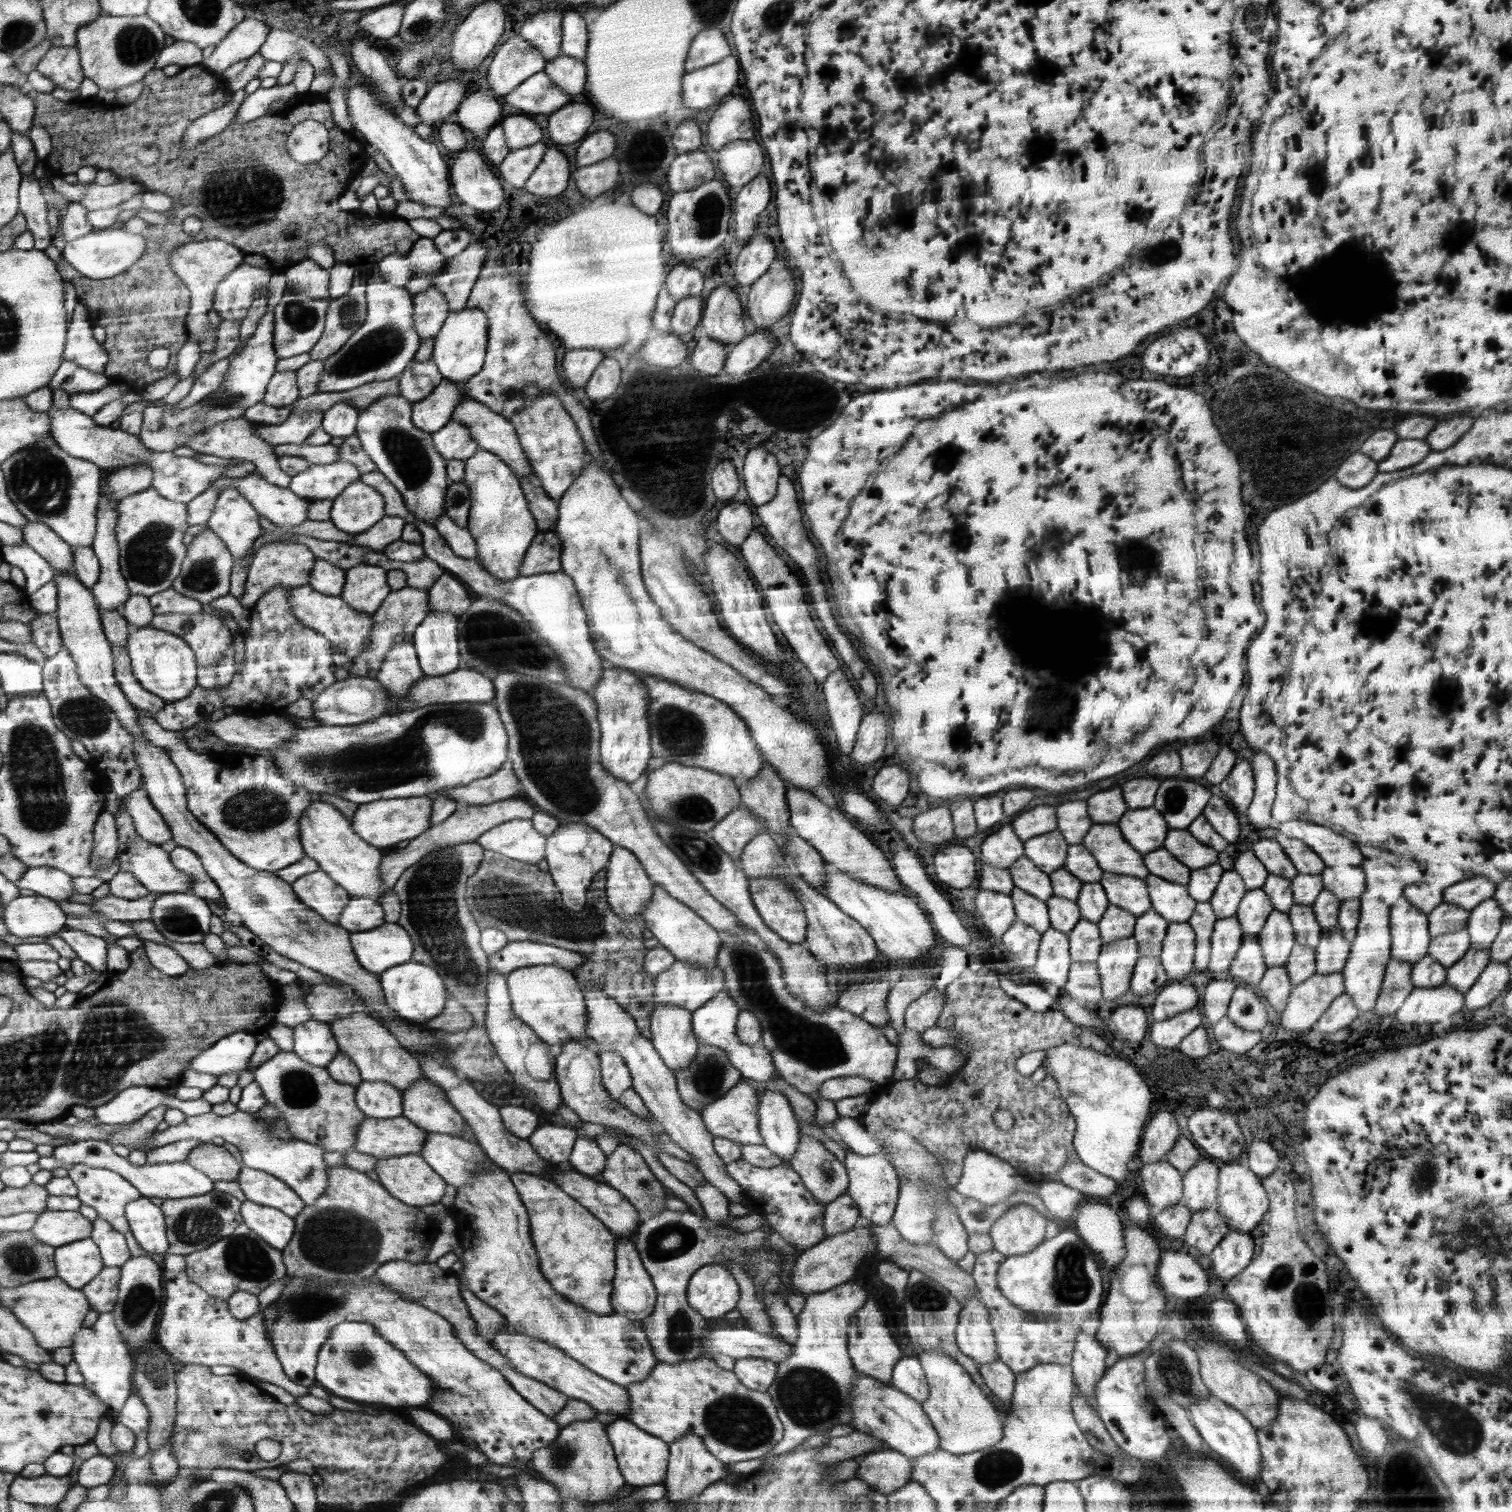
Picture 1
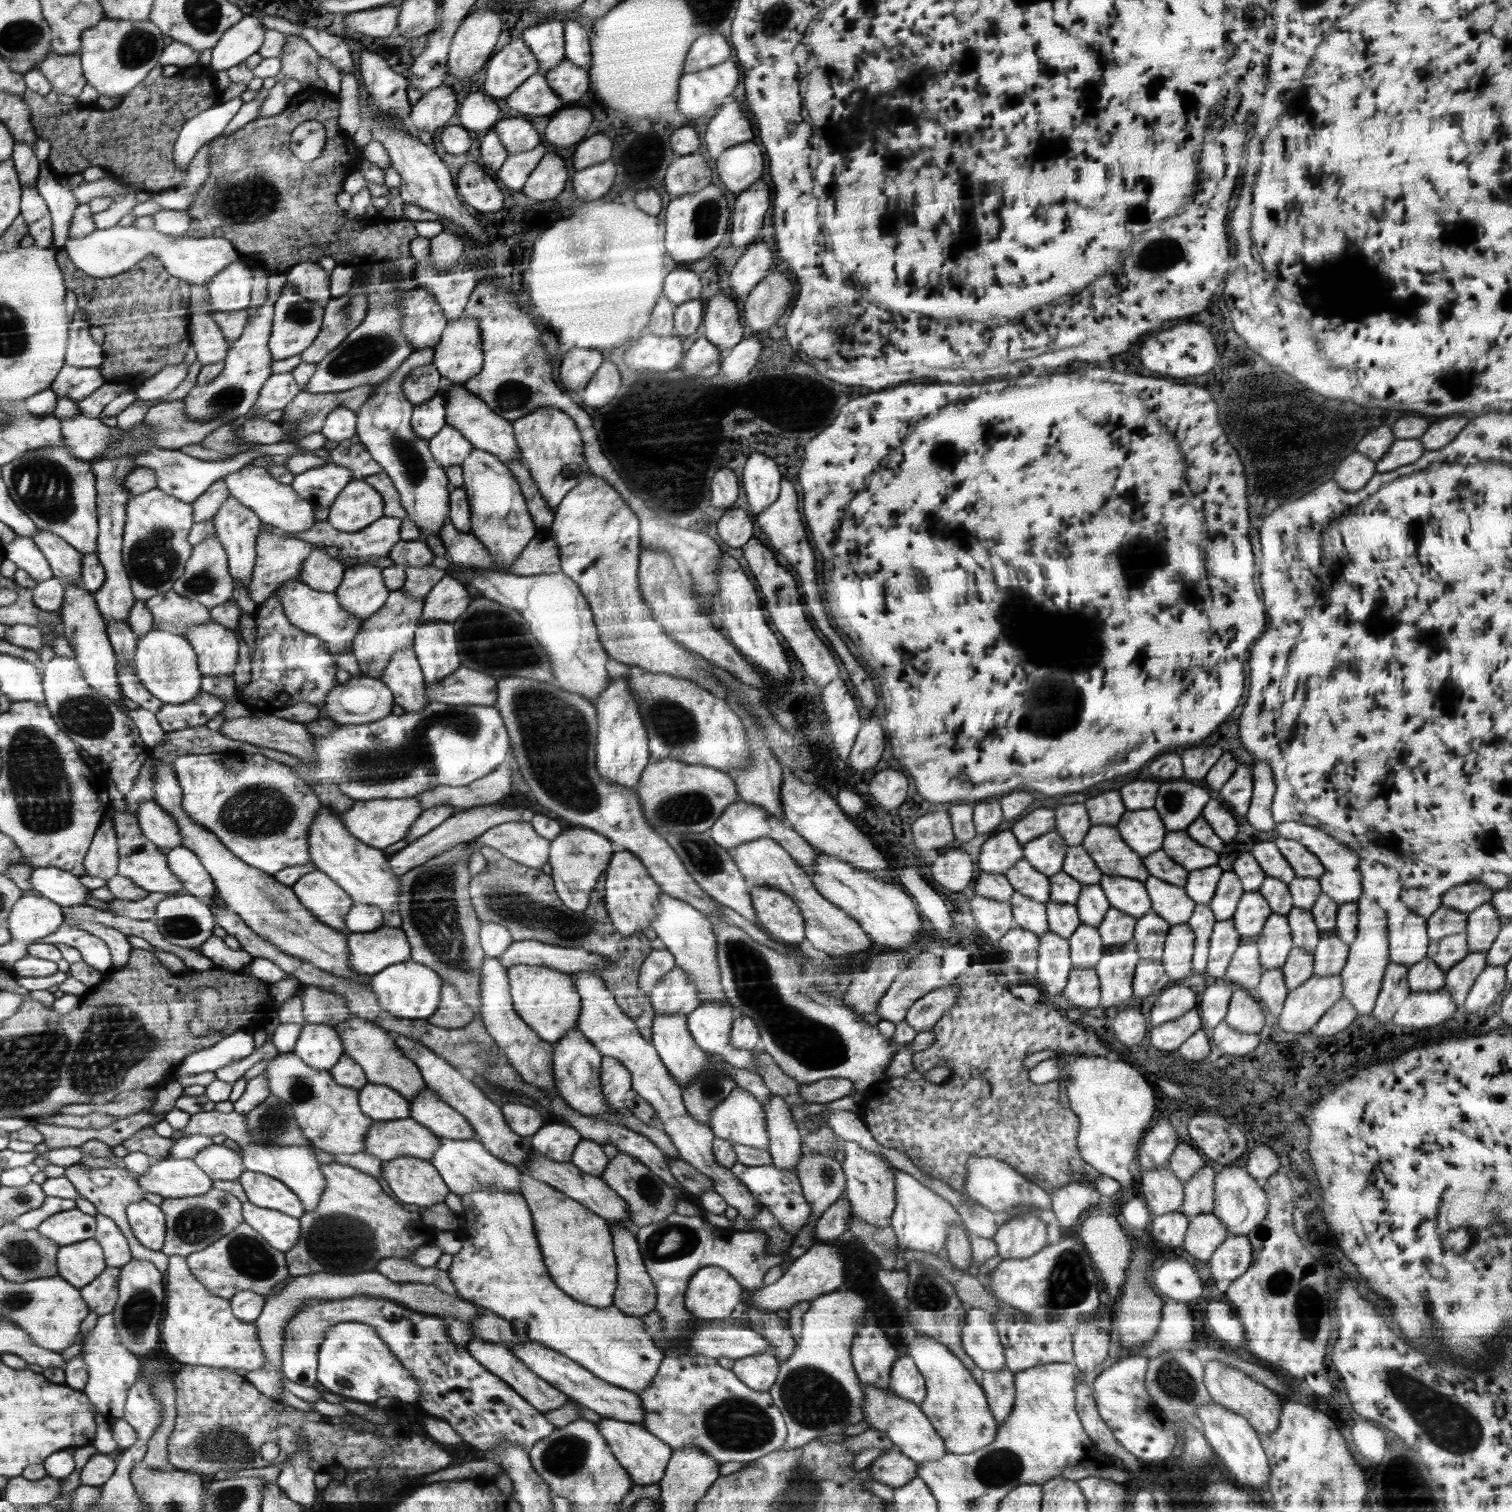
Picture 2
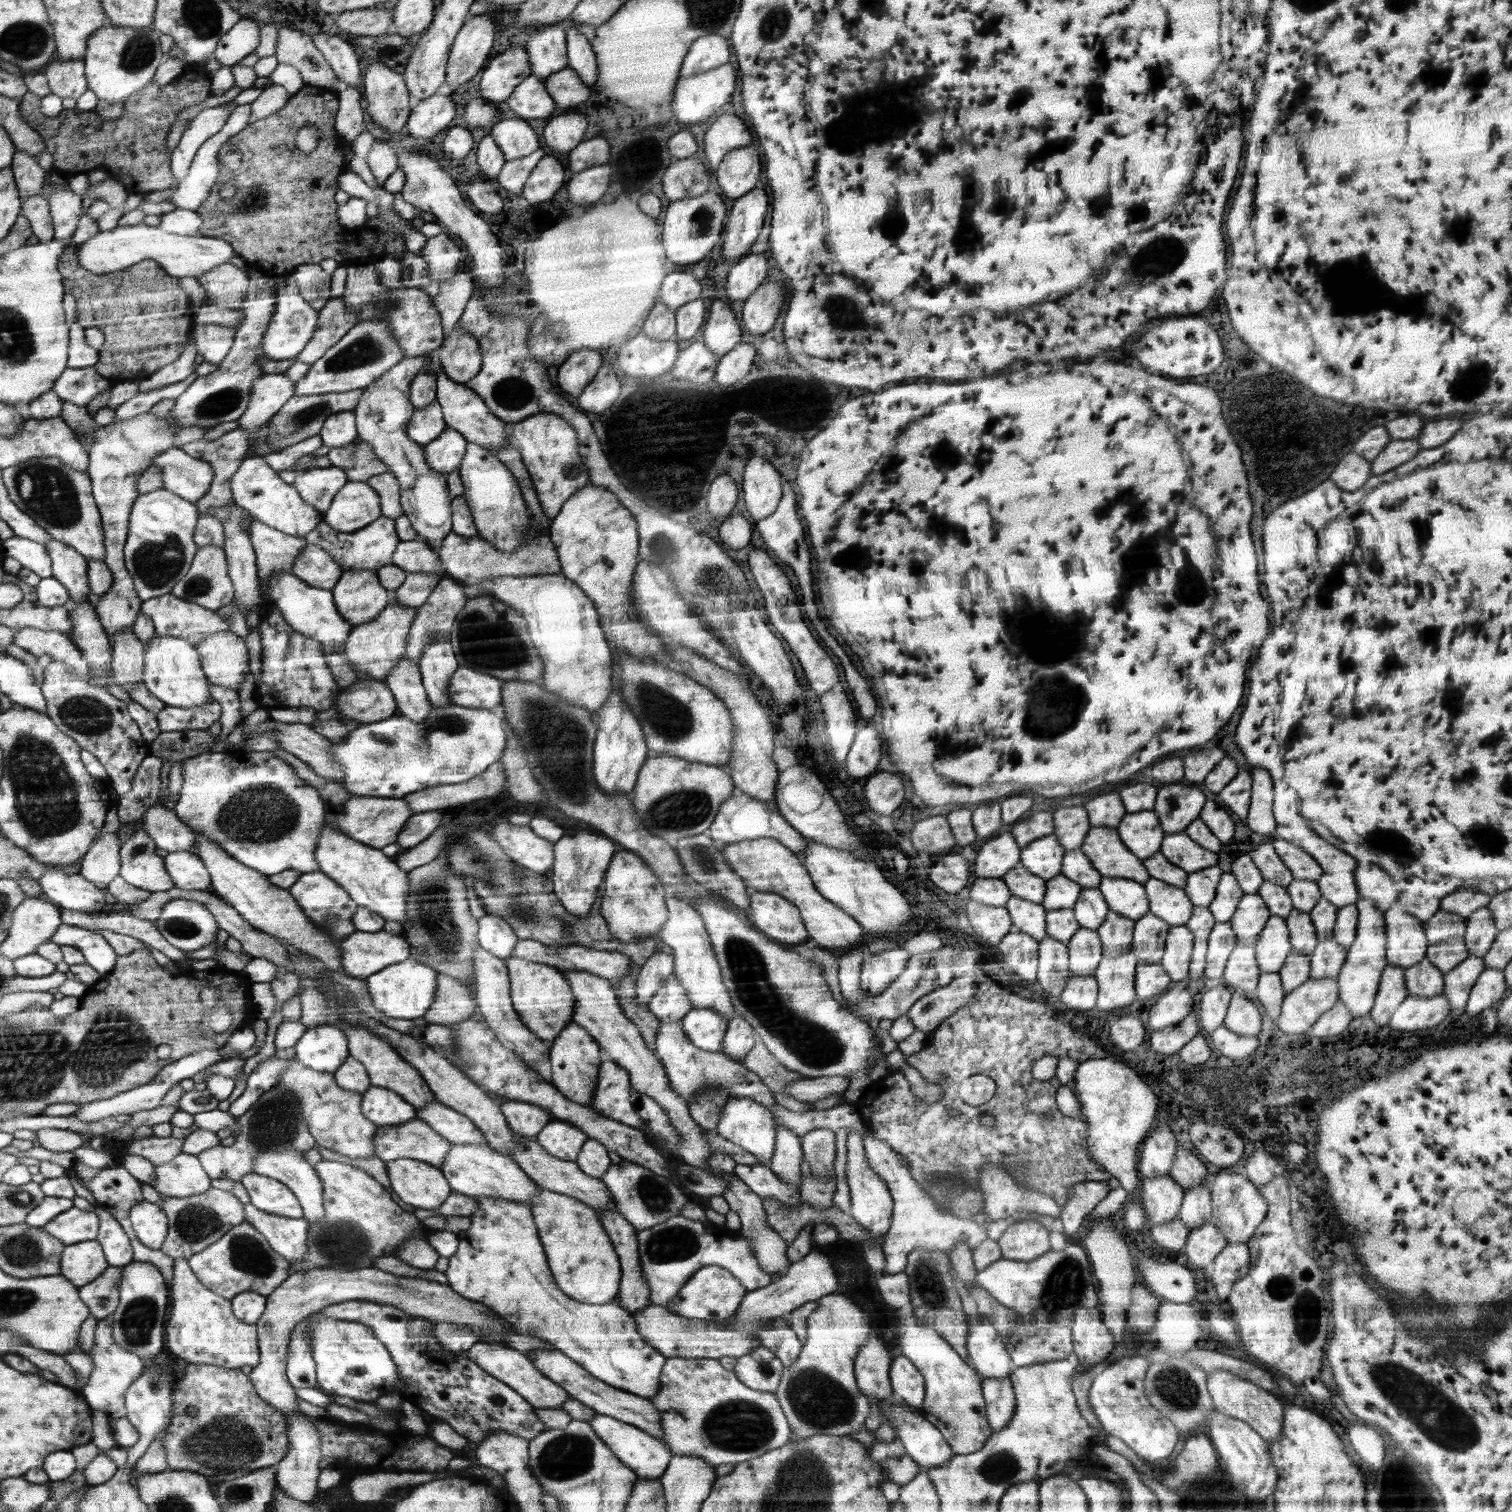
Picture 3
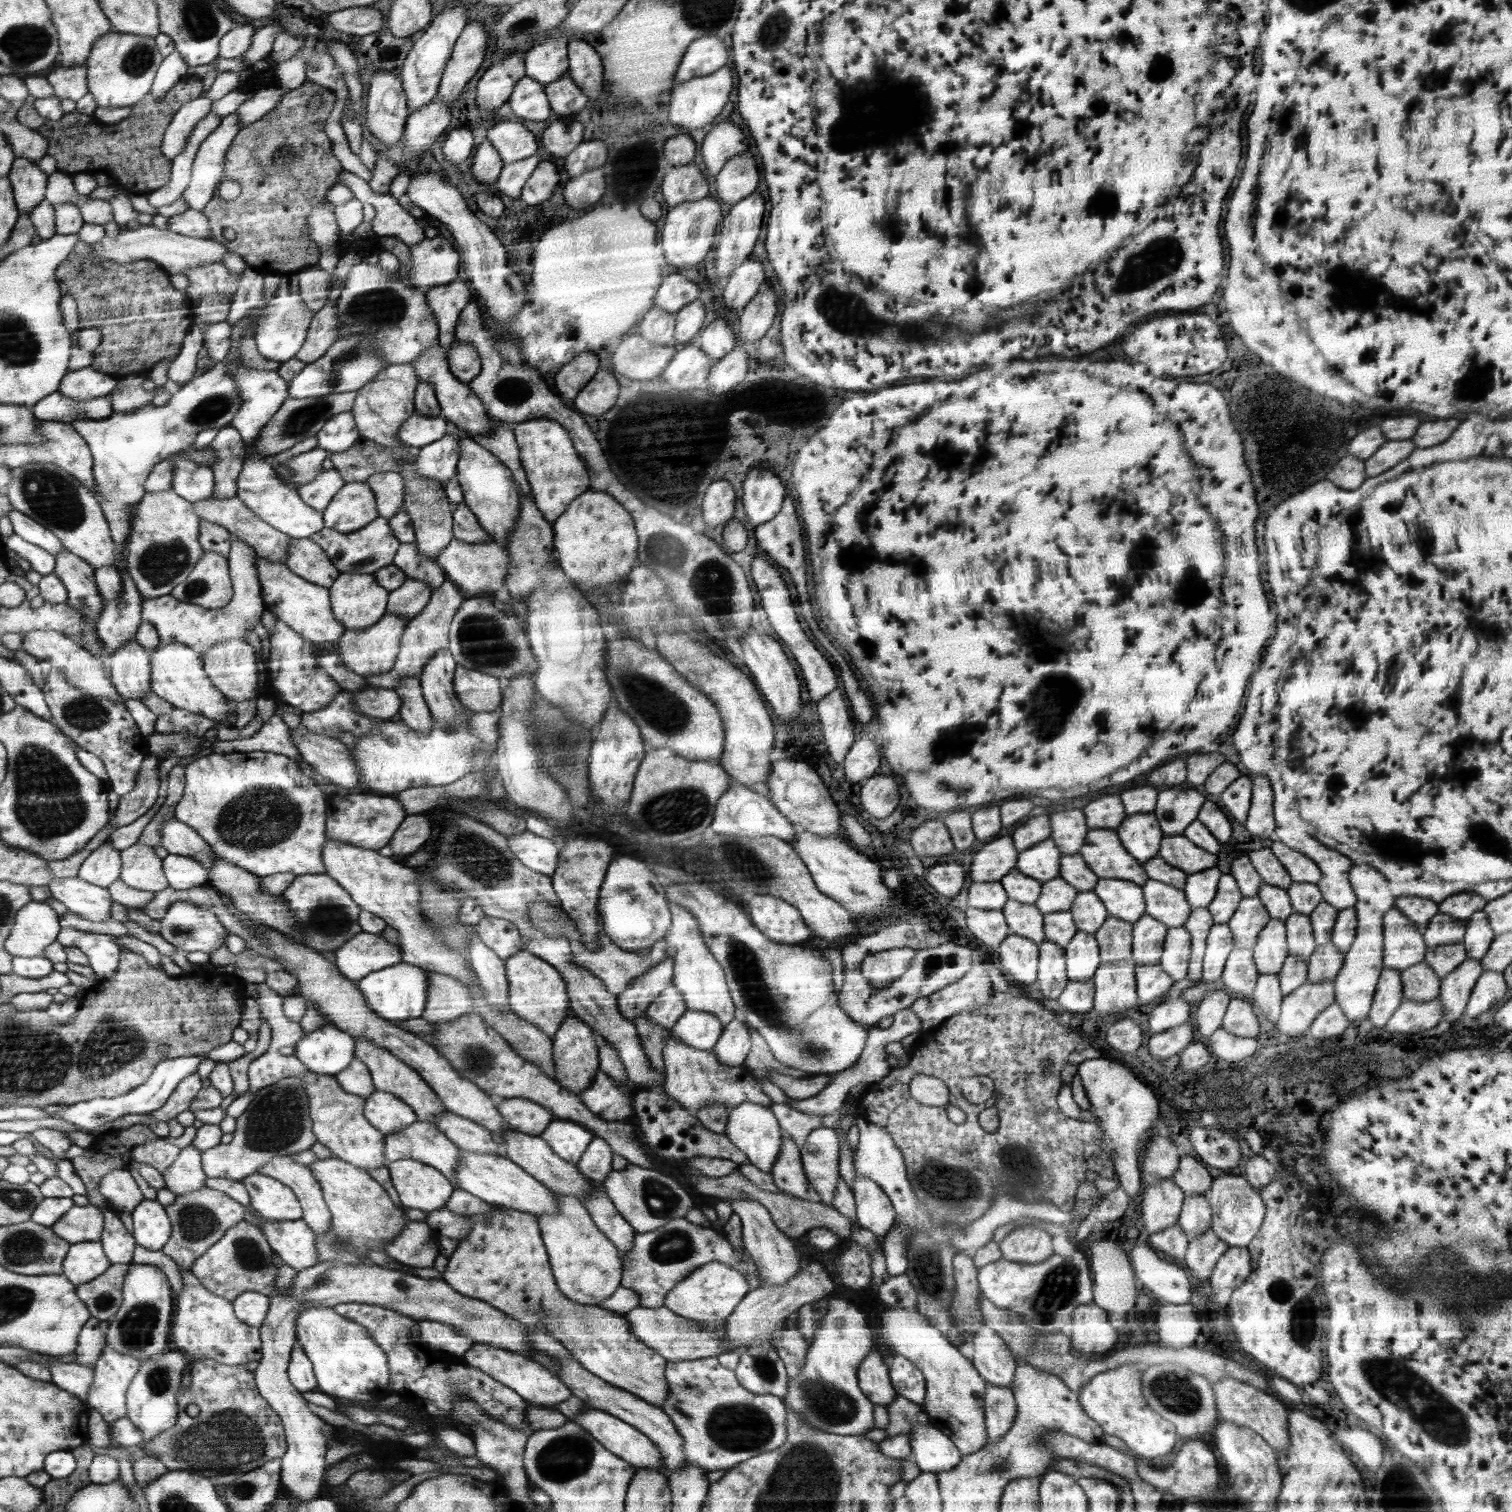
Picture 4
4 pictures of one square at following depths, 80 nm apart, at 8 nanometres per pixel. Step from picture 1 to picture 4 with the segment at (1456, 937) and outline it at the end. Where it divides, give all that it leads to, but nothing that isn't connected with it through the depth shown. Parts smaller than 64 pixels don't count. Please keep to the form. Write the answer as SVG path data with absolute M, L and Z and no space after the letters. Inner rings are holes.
M1462 942L1430 947L1425 952L1424 962L1432 967L1439 977L1446 976L1467 959Z

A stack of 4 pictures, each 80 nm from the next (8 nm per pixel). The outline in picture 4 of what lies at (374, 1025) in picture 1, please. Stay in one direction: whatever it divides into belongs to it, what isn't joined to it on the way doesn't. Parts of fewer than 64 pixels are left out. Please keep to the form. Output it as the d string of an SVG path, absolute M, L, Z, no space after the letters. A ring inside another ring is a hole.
M366 1039L356 1040L355 1059L364 1061L371 1071L375 1088L384 1092L395 1094L400 1100L407 1102L418 1114L418 1122L440 1123L443 1116L448 1114L446 1105L440 1100L435 1089L416 1072L411 1065L401 1061L399 1057L380 1045L368 1042Z

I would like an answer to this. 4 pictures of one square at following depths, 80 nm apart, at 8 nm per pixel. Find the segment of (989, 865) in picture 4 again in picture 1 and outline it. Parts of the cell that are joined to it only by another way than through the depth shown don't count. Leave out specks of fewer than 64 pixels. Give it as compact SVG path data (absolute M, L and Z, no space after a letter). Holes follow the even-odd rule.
M1008 823L987 837L980 846L980 856L984 865L1009 868L1024 855L1024 841Z

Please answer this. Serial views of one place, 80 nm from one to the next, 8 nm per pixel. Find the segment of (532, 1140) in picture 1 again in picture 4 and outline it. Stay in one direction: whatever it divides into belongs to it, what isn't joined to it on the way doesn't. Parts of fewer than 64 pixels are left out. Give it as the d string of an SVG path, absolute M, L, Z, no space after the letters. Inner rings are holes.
M558 1118L542 1132L541 1136L560 1157L575 1164L578 1164L594 1139L594 1133L590 1129Z

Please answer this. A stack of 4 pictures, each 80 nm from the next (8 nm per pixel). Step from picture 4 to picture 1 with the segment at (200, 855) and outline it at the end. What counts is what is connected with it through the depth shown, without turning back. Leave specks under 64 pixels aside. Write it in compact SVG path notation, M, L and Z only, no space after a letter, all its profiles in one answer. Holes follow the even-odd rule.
M134 790L125 797L125 811L144 840L163 845L172 840L172 833L163 816L154 808L144 790Z

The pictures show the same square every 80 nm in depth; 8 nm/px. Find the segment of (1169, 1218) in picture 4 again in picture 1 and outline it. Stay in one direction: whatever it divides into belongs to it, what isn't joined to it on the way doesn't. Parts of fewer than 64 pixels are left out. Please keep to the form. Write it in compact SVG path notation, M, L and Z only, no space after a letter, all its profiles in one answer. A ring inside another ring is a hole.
M1162 1159L1145 1164L1139 1172L1144 1182L1142 1195L1154 1212L1172 1208L1182 1202L1182 1174L1172 1163Z

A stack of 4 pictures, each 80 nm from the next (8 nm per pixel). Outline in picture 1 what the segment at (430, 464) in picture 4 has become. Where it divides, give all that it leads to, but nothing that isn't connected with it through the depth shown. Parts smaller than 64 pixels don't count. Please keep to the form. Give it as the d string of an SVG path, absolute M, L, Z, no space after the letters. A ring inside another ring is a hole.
M456 421L445 424L438 432L431 435L435 447L448 460L465 461L474 456L479 449L478 443L470 436L468 427Z

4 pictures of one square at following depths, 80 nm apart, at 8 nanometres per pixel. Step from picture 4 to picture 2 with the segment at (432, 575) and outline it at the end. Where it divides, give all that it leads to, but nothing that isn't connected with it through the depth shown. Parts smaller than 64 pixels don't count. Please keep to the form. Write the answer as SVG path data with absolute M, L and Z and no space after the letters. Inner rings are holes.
M423 539L412 541L398 541L388 558L396 565L427 567L432 565L435 554Z

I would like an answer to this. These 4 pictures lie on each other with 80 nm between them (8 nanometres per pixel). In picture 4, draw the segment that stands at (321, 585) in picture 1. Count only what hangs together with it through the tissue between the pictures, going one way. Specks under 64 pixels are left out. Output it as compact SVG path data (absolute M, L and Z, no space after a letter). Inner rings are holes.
M291 537L288 545L288 557L284 561L292 572L304 577L304 580L315 582L331 588L340 575L339 569L327 556L326 550L316 541L308 538Z

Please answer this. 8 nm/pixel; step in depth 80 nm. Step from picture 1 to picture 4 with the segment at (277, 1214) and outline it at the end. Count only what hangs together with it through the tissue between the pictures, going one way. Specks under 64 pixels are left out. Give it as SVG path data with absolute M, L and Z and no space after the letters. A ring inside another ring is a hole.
M263 1218L262 1232L274 1255L283 1258L292 1268L301 1271L318 1264L315 1232L301 1220L276 1222Z

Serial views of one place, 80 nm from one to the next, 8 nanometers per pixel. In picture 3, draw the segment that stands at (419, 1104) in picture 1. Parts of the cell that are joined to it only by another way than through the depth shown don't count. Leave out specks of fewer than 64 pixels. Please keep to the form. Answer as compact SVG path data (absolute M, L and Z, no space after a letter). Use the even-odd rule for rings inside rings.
M438 1100L420 1107L417 1111L418 1119L431 1125L440 1136L447 1137L454 1144L487 1145L486 1136L476 1128L474 1121Z

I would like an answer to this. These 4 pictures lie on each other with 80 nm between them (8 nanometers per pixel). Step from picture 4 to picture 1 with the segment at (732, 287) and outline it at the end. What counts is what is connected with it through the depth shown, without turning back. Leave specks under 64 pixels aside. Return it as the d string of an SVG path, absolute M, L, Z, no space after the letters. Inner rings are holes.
M758 233L752 235L752 240L742 248L734 268L737 284L740 286L754 284L754 281L761 278L762 274L769 269L774 259L776 259L774 244L768 240L768 236Z

